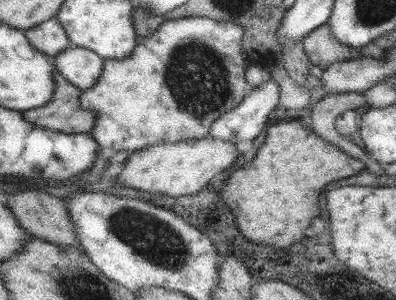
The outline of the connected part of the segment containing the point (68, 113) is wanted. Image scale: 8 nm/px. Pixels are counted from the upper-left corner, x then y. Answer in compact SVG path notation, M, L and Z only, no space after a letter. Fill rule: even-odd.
M56 69L52 72L52 79L52 98L45 106L22 111L22 119L31 125L64 134L89 132L96 115L83 111L79 106L81 90L66 81Z

